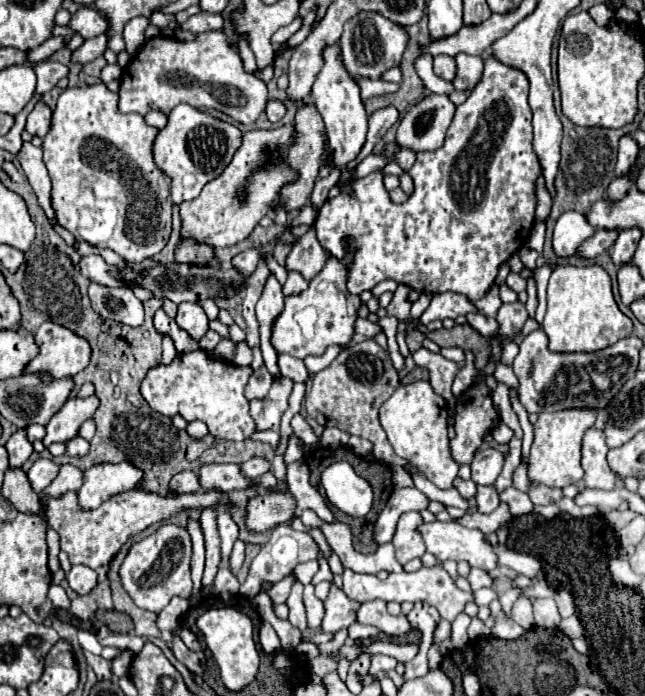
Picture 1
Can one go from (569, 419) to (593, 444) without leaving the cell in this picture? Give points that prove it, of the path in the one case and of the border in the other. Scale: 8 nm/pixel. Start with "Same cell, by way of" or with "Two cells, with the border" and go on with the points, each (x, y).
Two cells, with the border (580, 484), (585, 474), (584, 469), (581, 465), (582, 442), (584, 436), (586, 435), (586, 432), (590, 428), (595, 427)

